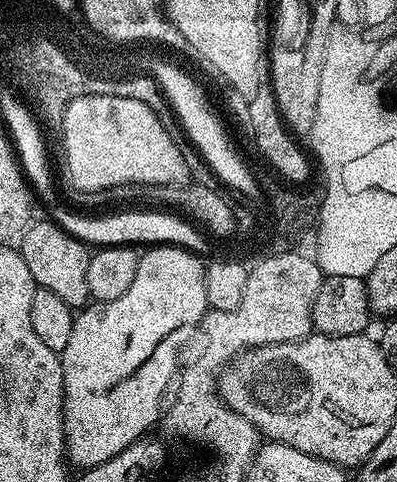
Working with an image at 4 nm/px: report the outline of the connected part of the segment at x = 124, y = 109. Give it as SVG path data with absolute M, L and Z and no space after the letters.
M86 95L72 100L60 129L71 184L80 192L118 185L183 185L189 179L190 166L164 123L140 100L114 95Z

